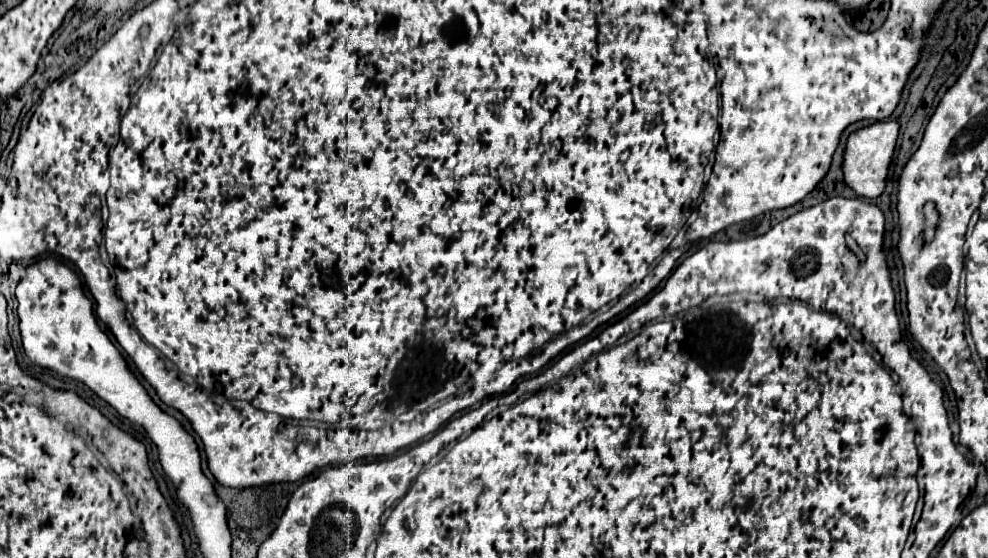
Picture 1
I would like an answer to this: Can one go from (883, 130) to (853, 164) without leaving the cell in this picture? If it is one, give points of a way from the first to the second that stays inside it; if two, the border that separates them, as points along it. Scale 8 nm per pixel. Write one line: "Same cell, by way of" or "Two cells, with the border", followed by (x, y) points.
Same cell, by way of (873, 146)

